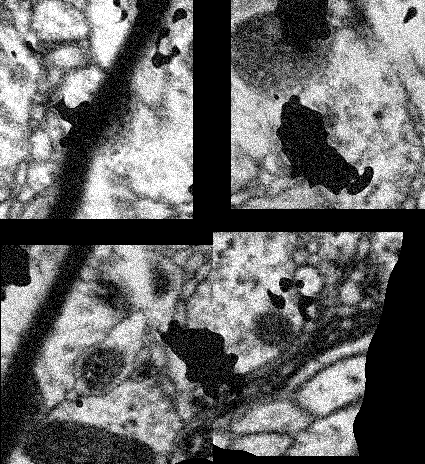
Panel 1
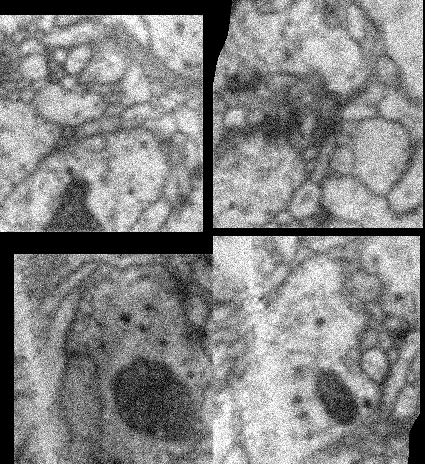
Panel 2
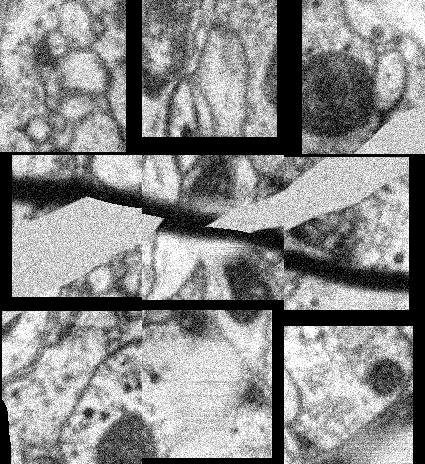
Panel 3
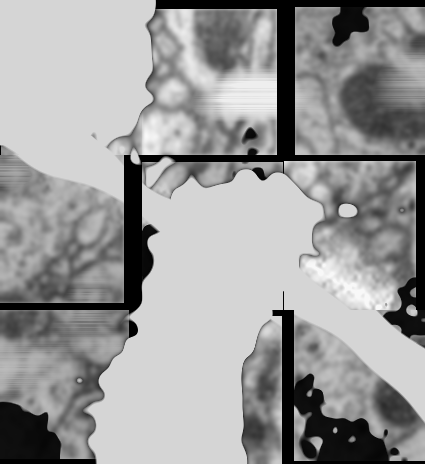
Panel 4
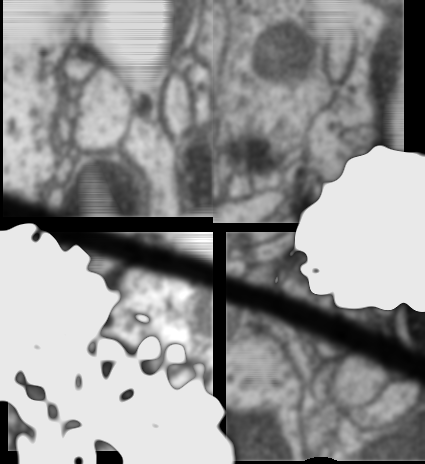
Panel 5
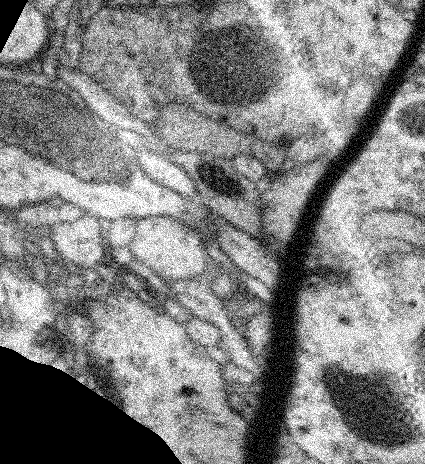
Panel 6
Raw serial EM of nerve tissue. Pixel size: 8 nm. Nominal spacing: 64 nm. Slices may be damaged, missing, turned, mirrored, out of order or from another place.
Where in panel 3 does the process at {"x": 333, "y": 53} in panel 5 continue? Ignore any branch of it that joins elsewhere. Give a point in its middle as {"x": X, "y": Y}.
{"x": 390, "y": 80}

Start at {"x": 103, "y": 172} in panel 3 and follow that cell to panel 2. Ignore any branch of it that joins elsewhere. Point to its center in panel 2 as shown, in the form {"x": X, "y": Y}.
{"x": 381, "y": 151}

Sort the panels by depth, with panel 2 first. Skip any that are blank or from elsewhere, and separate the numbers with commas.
2, 4, 6, 1, 3, 5

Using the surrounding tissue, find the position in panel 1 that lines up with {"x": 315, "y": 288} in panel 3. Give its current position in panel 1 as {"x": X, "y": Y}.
{"x": 218, "y": 248}

